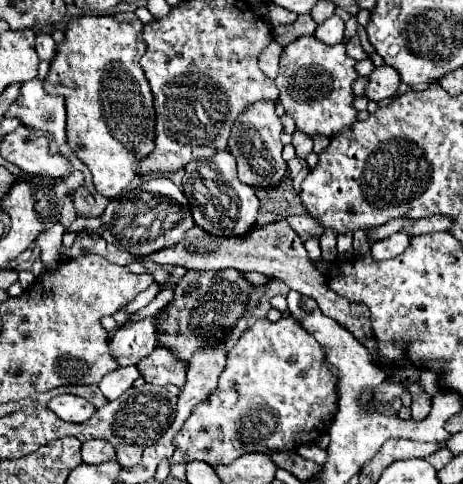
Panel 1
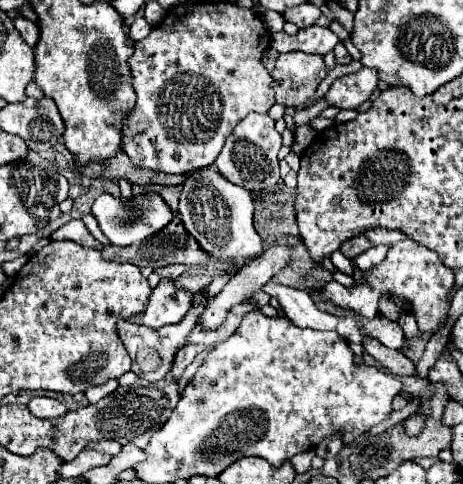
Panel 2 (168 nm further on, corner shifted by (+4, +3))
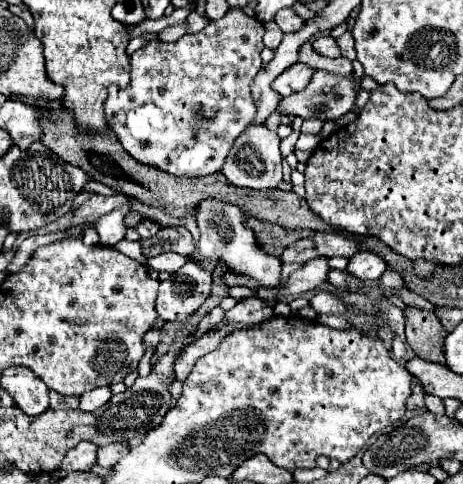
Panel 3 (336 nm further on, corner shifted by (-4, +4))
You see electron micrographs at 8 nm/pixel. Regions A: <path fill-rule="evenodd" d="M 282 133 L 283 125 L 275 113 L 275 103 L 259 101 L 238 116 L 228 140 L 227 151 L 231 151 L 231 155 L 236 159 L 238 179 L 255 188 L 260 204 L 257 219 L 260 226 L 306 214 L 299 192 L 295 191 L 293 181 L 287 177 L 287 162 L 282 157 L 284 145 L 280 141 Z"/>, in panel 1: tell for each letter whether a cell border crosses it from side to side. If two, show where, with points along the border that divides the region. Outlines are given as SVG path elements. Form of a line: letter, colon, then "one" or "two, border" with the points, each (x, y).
A: two, border (286, 177), (275, 186), (255, 188)

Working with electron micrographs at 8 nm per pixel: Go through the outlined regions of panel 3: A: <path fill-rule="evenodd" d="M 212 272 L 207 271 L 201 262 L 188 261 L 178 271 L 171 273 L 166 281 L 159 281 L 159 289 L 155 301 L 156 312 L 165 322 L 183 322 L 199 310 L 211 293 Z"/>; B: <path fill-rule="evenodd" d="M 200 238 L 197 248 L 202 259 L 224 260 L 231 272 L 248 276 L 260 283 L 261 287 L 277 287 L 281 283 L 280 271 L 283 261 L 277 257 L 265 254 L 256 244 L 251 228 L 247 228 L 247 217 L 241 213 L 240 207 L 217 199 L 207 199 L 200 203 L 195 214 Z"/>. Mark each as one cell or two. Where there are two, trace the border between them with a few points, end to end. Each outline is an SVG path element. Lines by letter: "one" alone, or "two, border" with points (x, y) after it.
A: one
B: one

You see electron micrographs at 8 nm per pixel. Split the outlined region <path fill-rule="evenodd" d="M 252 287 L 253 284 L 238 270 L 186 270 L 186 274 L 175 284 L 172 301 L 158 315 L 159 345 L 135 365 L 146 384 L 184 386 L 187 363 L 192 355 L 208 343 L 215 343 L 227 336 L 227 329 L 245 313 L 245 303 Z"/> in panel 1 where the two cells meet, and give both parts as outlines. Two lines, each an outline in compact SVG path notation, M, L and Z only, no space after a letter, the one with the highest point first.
M186 270L186 274L175 284L172 301L158 315L158 343L169 347L181 362L189 363L196 350L227 336L227 329L245 313L245 303L252 287L253 284L238 270Z
M159 344L151 354L140 359L135 367L146 384L184 386L187 364L181 362L169 347Z

